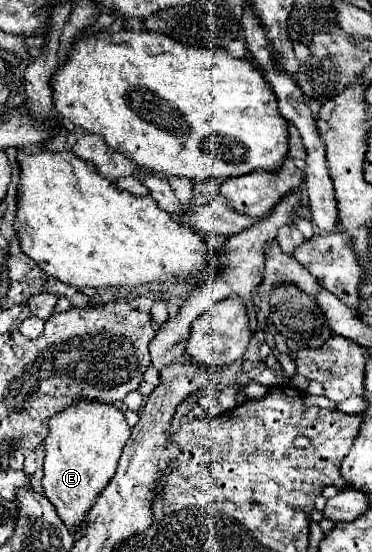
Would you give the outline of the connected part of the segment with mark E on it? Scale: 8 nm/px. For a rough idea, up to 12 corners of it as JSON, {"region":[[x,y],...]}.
{"region":[[115,405],[49,419],[43,493],[69,531],[117,471],[131,429]]}

